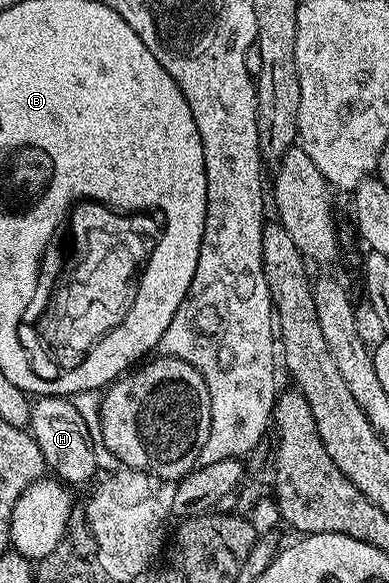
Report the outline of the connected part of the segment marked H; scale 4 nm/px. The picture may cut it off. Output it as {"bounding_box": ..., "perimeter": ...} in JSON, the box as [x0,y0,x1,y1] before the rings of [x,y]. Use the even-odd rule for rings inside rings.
{"bounding_box":[28,397,98,486],"perimeter":[[[41,397],[31,404],[30,424],[28,432],[33,437],[35,443],[40,447],[40,455],[44,455],[46,468],[58,481],[67,486],[82,485],[85,481],[93,482],[95,480],[94,472],[98,469],[98,453],[94,450],[92,436],[88,427],[85,425],[85,419],[72,407],[70,401],[65,397]]]}

